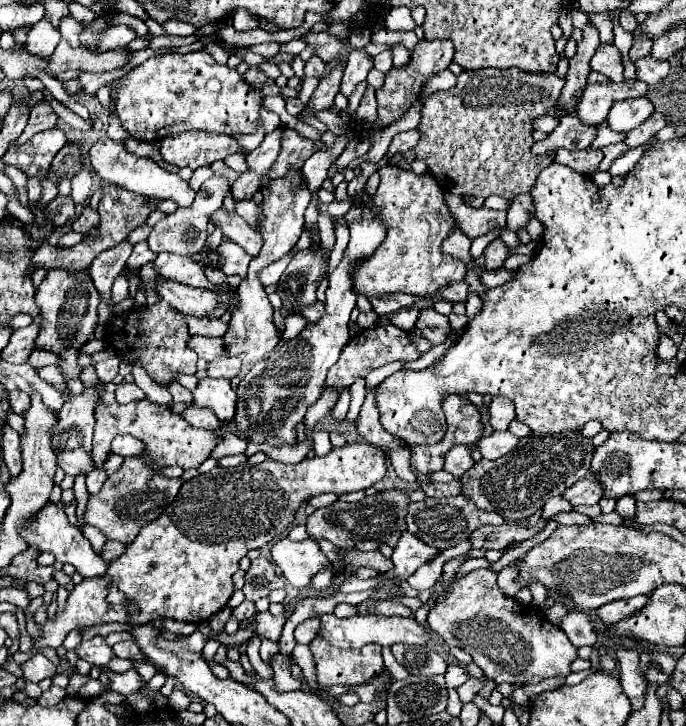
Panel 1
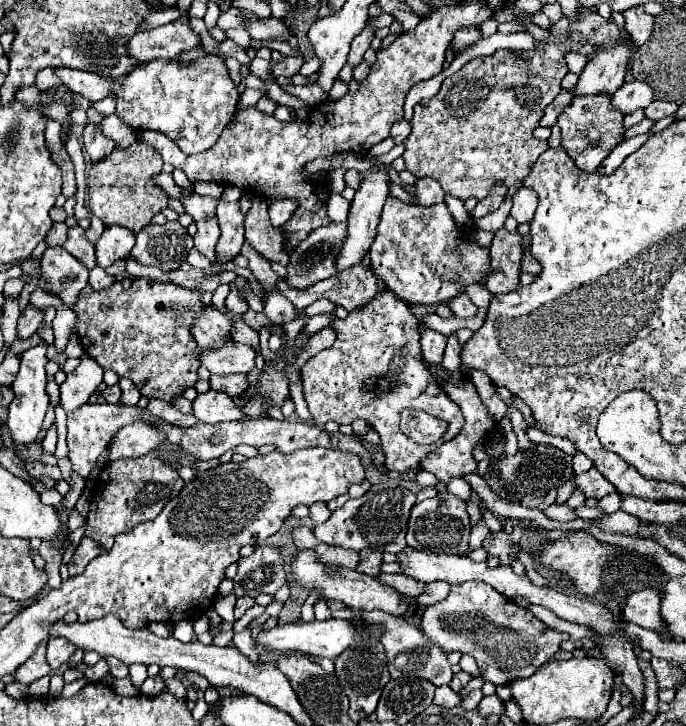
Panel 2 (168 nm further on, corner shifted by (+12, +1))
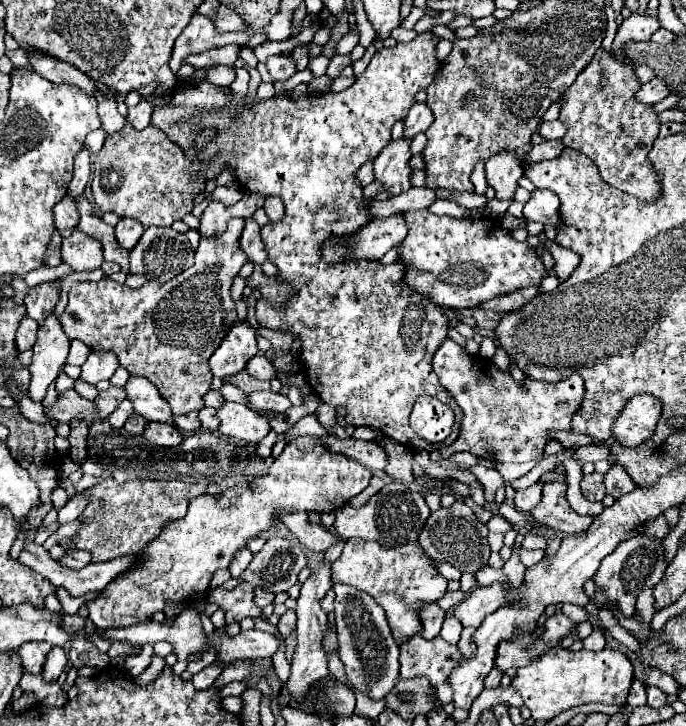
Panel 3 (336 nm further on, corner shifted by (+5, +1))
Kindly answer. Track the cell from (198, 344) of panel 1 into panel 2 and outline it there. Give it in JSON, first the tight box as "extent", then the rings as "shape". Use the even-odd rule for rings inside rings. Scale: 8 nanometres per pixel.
{"extent":[200,342,256,374],"shape":[[[226,342],[222,348],[216,350],[202,350],[200,362],[206,366],[212,374],[248,374],[254,368],[256,350],[250,346],[244,346],[240,342]]]}

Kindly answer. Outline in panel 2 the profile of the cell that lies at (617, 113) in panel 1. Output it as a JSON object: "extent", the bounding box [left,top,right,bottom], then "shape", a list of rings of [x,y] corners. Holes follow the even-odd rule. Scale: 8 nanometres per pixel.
{"extent":[612,80,654,114],"shape":[[[642,80],[624,82],[624,86],[620,86],[620,90],[616,90],[616,94],[612,96],[614,108],[618,108],[622,114],[646,108],[652,100],[654,100],[654,90]]]}

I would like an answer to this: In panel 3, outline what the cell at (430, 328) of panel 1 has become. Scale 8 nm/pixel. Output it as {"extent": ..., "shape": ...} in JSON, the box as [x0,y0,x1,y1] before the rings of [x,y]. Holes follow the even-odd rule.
{"extent":[431,338,583,462],"shape":[[[445,338],[433,356],[433,370],[439,376],[441,386],[463,408],[463,430],[459,438],[445,448],[433,450],[431,458],[441,460],[455,452],[471,452],[479,458],[493,462],[527,462],[543,454],[549,440],[549,430],[571,430],[569,422],[573,412],[583,400],[583,378],[571,374],[561,382],[539,382],[525,378],[519,386],[511,374],[499,372],[487,360],[469,358],[451,338]]]}

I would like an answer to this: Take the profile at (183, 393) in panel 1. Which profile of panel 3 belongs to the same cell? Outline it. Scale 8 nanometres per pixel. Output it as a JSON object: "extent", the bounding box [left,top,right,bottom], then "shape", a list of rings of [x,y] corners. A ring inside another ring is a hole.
{"extent":[199,406,219,430],"shape":[[[203,406],[199,410],[199,420],[201,420],[201,428],[203,430],[217,430],[219,426],[219,418],[215,418],[215,410]]]}

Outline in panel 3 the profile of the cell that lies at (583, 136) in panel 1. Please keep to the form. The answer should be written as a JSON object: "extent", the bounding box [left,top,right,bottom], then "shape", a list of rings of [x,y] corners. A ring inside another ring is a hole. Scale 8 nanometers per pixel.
{"extent":[559,50,659,200],"shape":[[[597,50],[591,64],[577,76],[571,88],[565,90],[559,120],[567,124],[567,134],[563,136],[563,144],[591,158],[591,162],[595,162],[599,170],[599,176],[607,184],[627,194],[639,196],[639,200],[651,200],[659,196],[659,182],[647,160],[647,154],[653,146],[653,140],[659,134],[659,120],[657,114],[653,112],[653,106],[635,102],[635,90],[639,90],[639,86],[641,82],[637,80],[633,66],[623,66],[621,62],[615,62],[615,58],[611,58],[611,52]]]}

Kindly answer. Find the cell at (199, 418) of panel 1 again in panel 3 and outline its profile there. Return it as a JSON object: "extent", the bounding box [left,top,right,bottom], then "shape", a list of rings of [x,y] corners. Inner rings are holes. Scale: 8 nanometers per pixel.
{"extent":[127,376,173,424],"shape":[[[131,376],[127,386],[127,398],[133,402],[135,406],[135,414],[147,418],[147,420],[157,420],[157,422],[167,422],[173,424],[173,412],[171,406],[161,398],[161,394],[155,390],[155,386],[151,382],[147,382],[147,378],[137,378]]]}

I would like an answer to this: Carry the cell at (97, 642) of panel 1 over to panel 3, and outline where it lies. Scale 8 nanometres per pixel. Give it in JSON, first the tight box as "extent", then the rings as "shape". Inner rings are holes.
{"extent":[43,646,67,682],"shape":[[[55,646],[49,654],[47,654],[47,662],[43,666],[43,680],[47,682],[55,682],[59,678],[59,674],[65,670],[67,666],[67,654],[61,646]]]}

